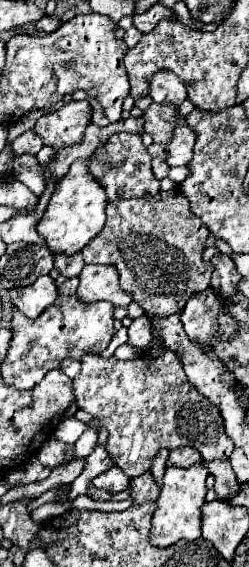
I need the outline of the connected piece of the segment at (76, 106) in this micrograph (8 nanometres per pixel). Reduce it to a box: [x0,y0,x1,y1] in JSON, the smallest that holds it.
[35,100,91,150]

